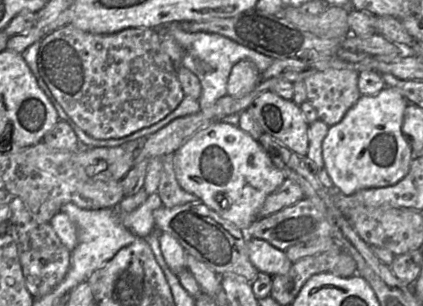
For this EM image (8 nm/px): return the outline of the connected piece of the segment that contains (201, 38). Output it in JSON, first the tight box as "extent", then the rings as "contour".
{"extent":[22,22,273,148],"contour":[[[172,22],[165,26],[165,30],[174,38],[174,40],[184,49],[184,56],[182,57],[182,65],[194,73],[199,79],[201,85],[201,94],[198,100],[193,99],[189,96],[184,96],[183,100],[179,103],[174,111],[167,115],[161,121],[143,128],[139,131],[132,133],[129,136],[120,138],[120,139],[94,139],[85,133],[80,127],[78,127],[71,118],[66,114],[61,105],[58,103],[56,98],[53,96],[49,88],[47,87],[44,80],[41,78],[38,67],[37,67],[37,55],[40,47],[40,42],[34,42],[31,44],[22,54],[23,59],[34,75],[38,86],[47,96],[49,101],[54,106],[57,111],[58,117],[60,120],[65,121],[74,131],[75,135],[78,138],[79,144],[84,147],[90,148],[112,148],[123,145],[127,142],[154,134],[159,131],[166,125],[168,125],[173,120],[184,117],[187,115],[192,115],[197,113],[199,110],[204,110],[212,106],[219,98],[224,97],[227,94],[226,87],[228,77],[230,75],[232,67],[241,60],[248,60],[255,64],[258,70],[264,72],[273,62],[273,59],[258,53],[257,51],[245,47],[241,44],[232,41],[231,39],[216,33],[208,32],[186,32],[180,26],[181,22]]]}

